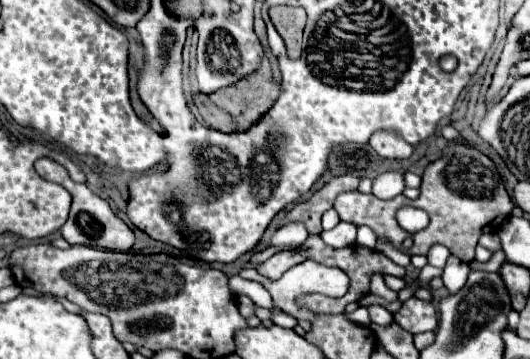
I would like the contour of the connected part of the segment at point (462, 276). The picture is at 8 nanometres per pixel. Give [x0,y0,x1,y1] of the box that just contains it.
[442,255,470,293]

